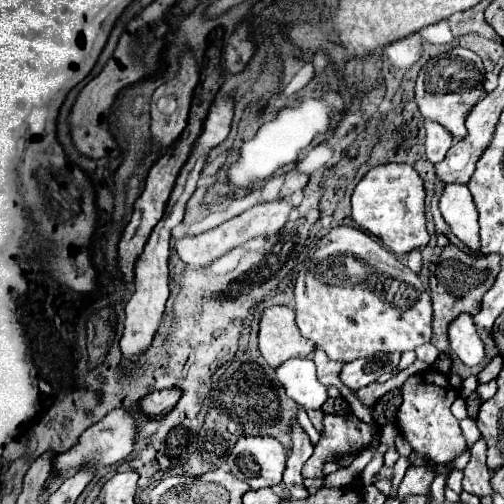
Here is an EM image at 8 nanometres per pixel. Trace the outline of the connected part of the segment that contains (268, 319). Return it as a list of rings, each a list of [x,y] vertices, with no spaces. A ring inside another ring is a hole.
[[[268,307],[260,319],[260,353],[270,367],[282,365],[292,357],[308,357],[316,349],[312,341],[302,337],[294,317],[290,307]]]

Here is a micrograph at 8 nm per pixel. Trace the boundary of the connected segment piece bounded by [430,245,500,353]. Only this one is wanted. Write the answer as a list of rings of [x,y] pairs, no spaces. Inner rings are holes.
[[[446,245],[430,267],[430,293],[434,305],[434,337],[432,343],[440,353],[448,353],[448,325],[460,315],[470,313],[476,315],[482,303],[482,295],[492,287],[496,275],[500,271],[500,257],[498,255],[480,255],[470,257],[462,253],[454,245]]]

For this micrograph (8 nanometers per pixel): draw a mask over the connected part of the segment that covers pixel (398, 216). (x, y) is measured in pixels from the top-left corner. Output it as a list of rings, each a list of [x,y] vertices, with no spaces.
[[[388,163],[370,169],[352,193],[352,219],[378,237],[390,251],[406,255],[412,249],[424,247],[430,241],[426,231],[426,207],[424,207],[424,185],[422,177],[404,163]]]

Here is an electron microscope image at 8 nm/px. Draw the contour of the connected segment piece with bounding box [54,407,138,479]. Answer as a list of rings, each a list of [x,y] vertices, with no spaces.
[[[118,407],[114,411],[110,411],[102,421],[98,421],[96,425],[92,425],[90,429],[86,429],[78,441],[78,445],[74,445],[70,451],[56,455],[56,463],[54,463],[54,471],[60,469],[62,479],[70,473],[70,469],[80,469],[82,465],[92,465],[92,467],[106,467],[112,463],[120,463],[124,461],[132,451],[134,451],[134,443],[138,437],[138,425],[136,419],[132,417],[132,413],[126,407]]]

